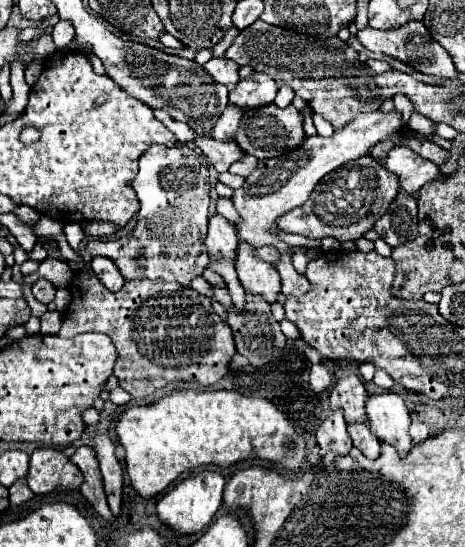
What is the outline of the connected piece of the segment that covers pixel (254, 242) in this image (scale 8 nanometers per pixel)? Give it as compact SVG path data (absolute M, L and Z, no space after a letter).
M377 110L373 114L361 114L361 118L355 118L351 122L351 126L343 126L341 130L335 130L335 134L331 138L307 136L305 142L297 150L293 150L285 156L279 156L279 158L261 160L257 164L257 170L231 196L231 202L237 208L239 218L241 218L241 222L237 224L239 238L255 248L272 245L279 252L285 250L285 254L289 254L289 256L293 256L299 250L305 250L309 260L319 258L321 252L317 248L289 246L287 242L283 242L277 234L277 218L287 214L289 210L305 204L311 190L325 174L337 170L339 166L343 166L349 160L357 160L357 158L365 156L369 148L373 148L377 142L381 142L381 138L387 138L389 134L399 132L401 126L403 126L403 122L401 122L397 110L387 112L387 114Z

